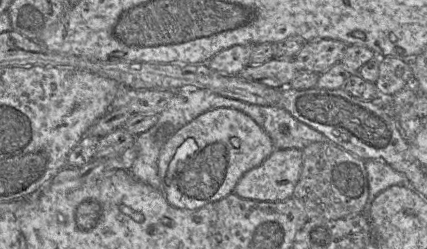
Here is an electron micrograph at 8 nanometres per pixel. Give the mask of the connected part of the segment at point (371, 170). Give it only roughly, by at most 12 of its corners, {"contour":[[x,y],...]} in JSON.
{"contour":[[380,159],[366,160],[370,204],[394,185],[408,185],[405,175]]}

